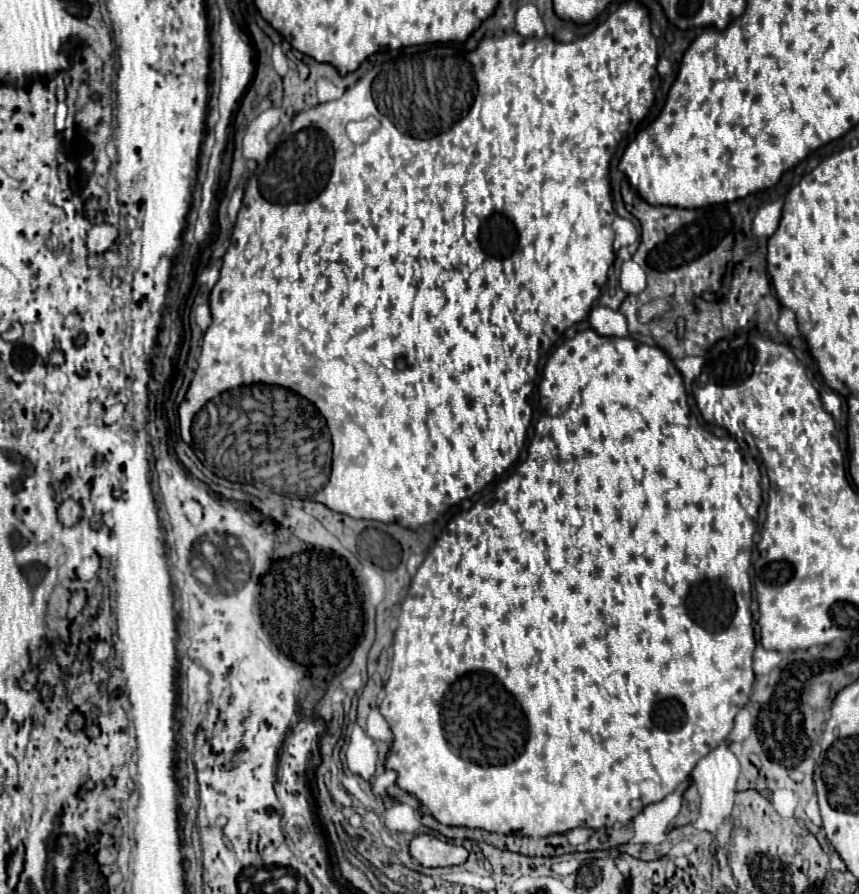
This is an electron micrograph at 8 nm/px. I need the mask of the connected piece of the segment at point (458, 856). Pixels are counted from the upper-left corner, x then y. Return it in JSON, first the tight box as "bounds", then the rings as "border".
{"bounds":[410,834,468,868],"border":[[[418,834],[410,842],[410,856],[426,868],[444,868],[464,864],[468,852],[462,846],[442,842],[430,834]]]}

